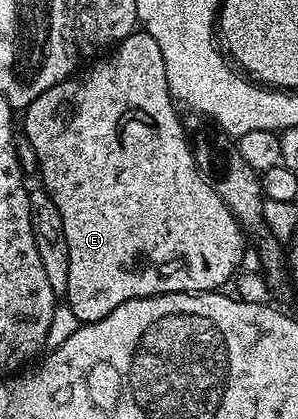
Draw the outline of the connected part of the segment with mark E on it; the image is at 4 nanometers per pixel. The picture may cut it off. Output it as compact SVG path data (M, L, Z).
M137 30L115 45L112 54L109 60L97 59L91 65L93 68L81 80L69 78L61 84L50 86L50 90L34 98L34 102L30 102L22 112L23 135L30 142L30 146L34 146L38 176L44 179L42 187L50 194L50 198L54 198L54 206L62 216L70 258L69 286L66 293L68 308L77 316L77 321L85 324L93 324L96 320L106 318L106 314L122 306L122 302L137 300L143 296L166 296L169 292L215 292L224 282L237 275L236 267L244 260L246 233L234 218L232 211L224 205L220 195L213 190L209 177L201 172L199 164L196 163L193 145L188 145L188 140L184 137L184 128L180 125L179 114L176 113L177 105L172 93L168 91L166 65L158 42L154 42L147 30Z

